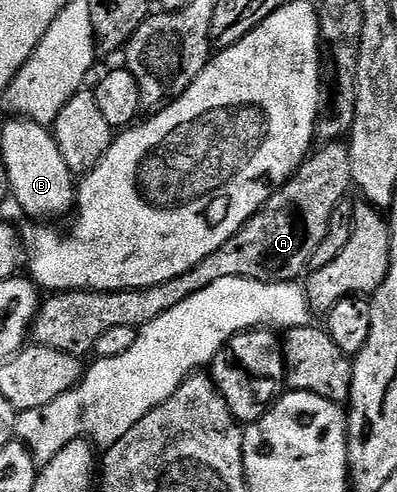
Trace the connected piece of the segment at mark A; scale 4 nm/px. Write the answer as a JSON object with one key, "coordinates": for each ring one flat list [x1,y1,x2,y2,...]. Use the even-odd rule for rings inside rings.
{"coordinates":[[330,141,321,147,324,148,320,152,317,150,304,160,304,164,284,186,273,190,272,196,261,207,260,214,238,229,238,233,234,233,226,245,214,249,206,261,198,261,194,269,182,273,182,277,174,277,174,281,146,289,49,294,36,313,31,338,41,347,84,357,86,353,94,352,95,343,110,329,123,326,139,329,150,325,154,317,162,317,162,313,174,309,174,305,186,301,186,297,202,293,206,285,214,285,214,281,222,277,246,277,267,283,299,280,299,275,303,276,309,270,314,249,318,249,328,235,334,209,338,209,342,200,349,198,354,187,351,146,344,141]]}

